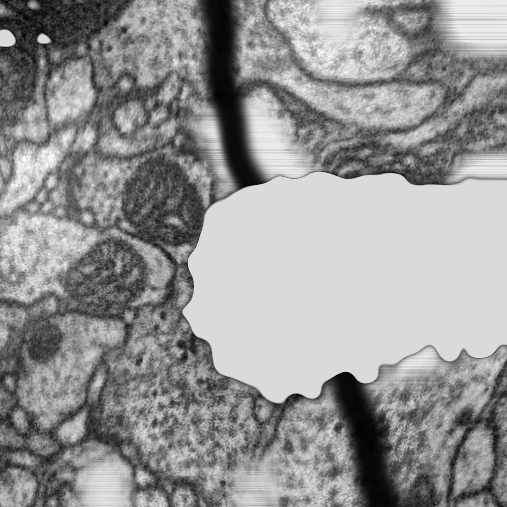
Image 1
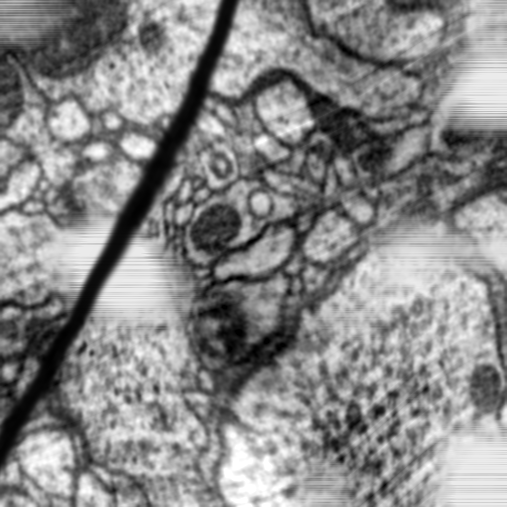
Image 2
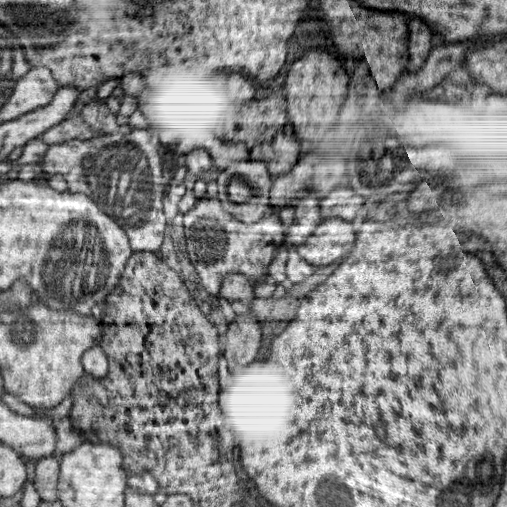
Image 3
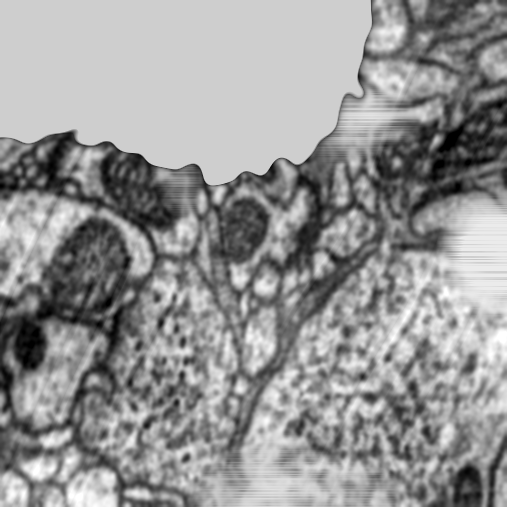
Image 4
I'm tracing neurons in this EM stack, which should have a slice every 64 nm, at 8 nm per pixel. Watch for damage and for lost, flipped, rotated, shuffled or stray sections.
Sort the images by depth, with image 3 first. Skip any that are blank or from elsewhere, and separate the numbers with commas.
3, 4, 1, 2

